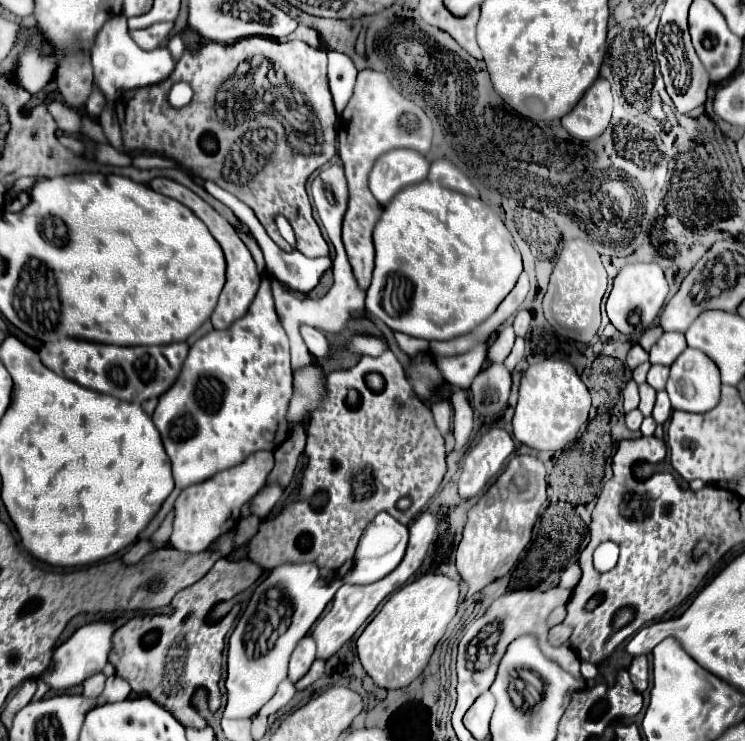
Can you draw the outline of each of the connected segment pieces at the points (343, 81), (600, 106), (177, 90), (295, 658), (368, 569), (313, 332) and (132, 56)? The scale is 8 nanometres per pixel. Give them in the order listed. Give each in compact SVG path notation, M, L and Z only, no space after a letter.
M329 52L329 88L333 94L337 114L341 114L343 108L347 106L347 100L353 94L355 78L357 70L351 58L341 52Z
M597 78L593 86L583 94L579 104L561 118L561 124L573 138L593 140L605 132L611 120L611 110L611 86L605 78Z
M177 82L177 84L171 86L171 90L169 90L169 102L171 102L171 106L181 108L181 106L185 106L189 100L191 100L191 86L189 86L189 84Z
M305 636L297 644L297 648L289 660L289 680L297 682L299 678L303 678L309 672L313 662L315 662L315 640L311 636Z
M389 512L377 514L375 520L365 528L365 532L359 540L357 552L355 552L355 564L349 570L349 574L343 578L343 582L347 582L347 584L371 584L371 582L377 582L377 580L385 578L403 560L407 540L409 540L407 526L397 522Z
M301 326L301 336L303 336L309 352L315 358L327 358L327 356L331 356L331 344L329 344L329 340L317 328Z
M113 16L103 24L103 28L95 36L91 58L95 68L95 86L101 90L107 102L113 102L125 90L135 90L167 80L177 66L177 60L165 48L149 50L149 52L139 48L129 36L127 20L123 16Z

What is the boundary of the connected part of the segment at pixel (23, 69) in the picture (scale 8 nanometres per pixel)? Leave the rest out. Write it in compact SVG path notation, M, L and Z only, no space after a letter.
M25 48L17 58L11 82L29 94L37 94L53 80L55 70L55 56L43 56L39 50Z

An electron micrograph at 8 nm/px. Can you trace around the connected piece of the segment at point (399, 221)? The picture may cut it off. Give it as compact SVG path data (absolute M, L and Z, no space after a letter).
M419 182L403 188L383 210L373 230L375 270L365 308L391 330L425 338L453 340L485 322L513 290L523 266L519 248L503 220L479 198L447 190L437 182Z

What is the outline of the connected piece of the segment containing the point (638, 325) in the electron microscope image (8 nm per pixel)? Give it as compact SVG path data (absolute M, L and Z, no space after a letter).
M649 262L649 264L627 264L621 268L621 272L615 276L613 290L607 298L607 316L611 324L621 332L621 334L641 334L645 332L657 318L659 310L665 304L665 298L669 294L669 284L663 276L663 270L659 264Z

